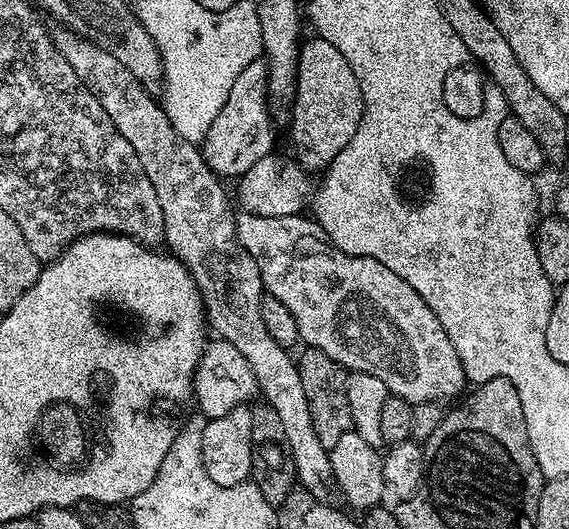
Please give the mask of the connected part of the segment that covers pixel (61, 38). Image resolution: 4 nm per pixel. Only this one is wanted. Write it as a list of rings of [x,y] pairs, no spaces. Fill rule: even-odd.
[[[64,28],[54,29],[51,34],[53,43],[75,68],[75,76],[90,90],[103,104],[103,112],[119,128],[123,140],[135,148],[135,156],[139,156],[139,164],[143,164],[143,172],[147,172],[147,180],[151,180],[151,188],[155,188],[155,196],[159,196],[159,208],[163,208],[163,224],[165,225],[165,236],[163,239],[168,253],[178,258],[187,268],[187,272],[195,280],[195,284],[201,293],[201,300],[205,303],[205,316],[208,325],[211,327],[218,339],[227,344],[232,344],[240,354],[251,364],[251,372],[255,372],[255,380],[260,397],[264,405],[275,408],[279,421],[283,423],[283,432],[287,436],[287,444],[291,444],[291,456],[295,460],[295,472],[300,489],[305,489],[318,503],[325,504],[337,490],[337,481],[331,472],[331,460],[329,450],[319,444],[319,436],[315,436],[315,424],[311,420],[311,408],[307,404],[307,392],[303,392],[303,380],[299,380],[299,368],[294,355],[286,347],[275,344],[271,332],[263,325],[263,316],[259,316],[259,304],[263,287],[261,285],[261,273],[251,260],[251,256],[242,248],[237,239],[237,220],[233,211],[229,208],[231,200],[225,196],[222,179],[213,173],[213,169],[202,156],[198,143],[183,140],[175,128],[171,128],[171,120],[167,120],[165,107],[160,101],[155,102],[148,94],[144,83],[138,78],[131,76],[111,52],[99,48],[93,42],[88,42],[73,31]]]

